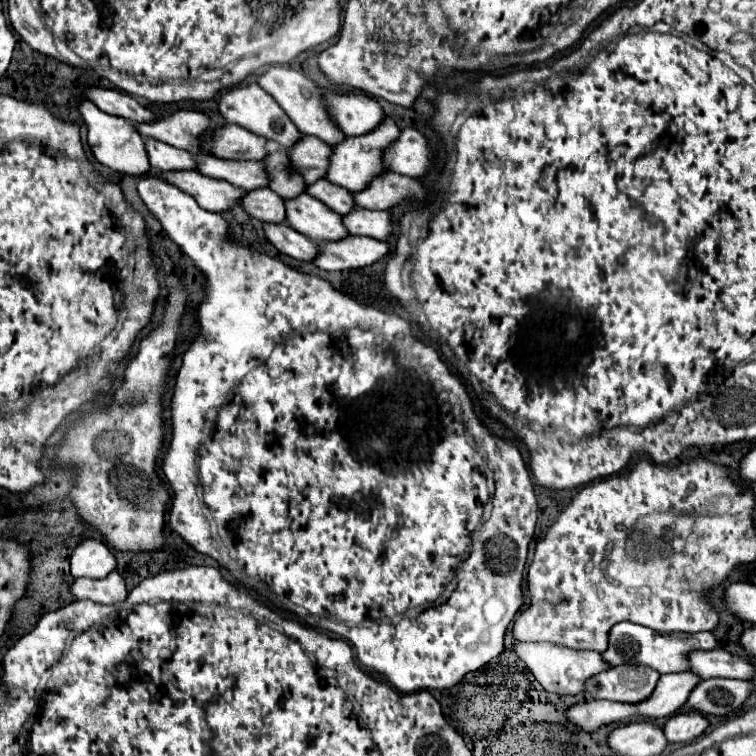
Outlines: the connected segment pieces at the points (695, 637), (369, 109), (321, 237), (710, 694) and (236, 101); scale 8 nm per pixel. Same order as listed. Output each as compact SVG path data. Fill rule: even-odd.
M621 622L611 628L609 636L609 648L603 652L603 658L611 666L619 664L645 664L657 670L659 674L667 672L683 672L689 670L689 654L693 650L715 650L719 648L721 642L713 632L657 632L633 622Z
M323 90L327 110L331 112L335 124L347 136L361 136L363 132L371 132L379 120L385 120L385 112L379 102L365 94L333 94Z
M309 194L285 200L285 208L287 224L313 242L335 242L347 238L349 234L341 216Z
M711 678L695 686L685 706L705 716L727 716L741 708L743 702L751 696L751 692L751 682Z
M249 84L249 86L237 86L237 88L229 88L221 94L221 102L219 102L219 112L223 114L223 118L231 124L239 124L263 138L275 140L279 144L283 144L285 148L291 148L293 140L299 140L299 130L297 126L291 122L291 118L283 112L283 108L275 102L273 96L269 96L259 84Z

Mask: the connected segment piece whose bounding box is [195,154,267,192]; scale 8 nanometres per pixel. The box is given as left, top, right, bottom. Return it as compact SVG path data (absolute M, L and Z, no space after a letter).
M197 156L197 170L209 178L227 180L243 190L267 188L267 172L263 172L263 162L241 162L241 160L219 160L215 156Z

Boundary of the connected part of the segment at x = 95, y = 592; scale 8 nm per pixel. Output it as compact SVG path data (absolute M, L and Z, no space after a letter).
M115 570L107 578L91 580L91 578L77 578L71 586L77 600L89 598L97 604L115 604L127 598L127 586L123 576Z

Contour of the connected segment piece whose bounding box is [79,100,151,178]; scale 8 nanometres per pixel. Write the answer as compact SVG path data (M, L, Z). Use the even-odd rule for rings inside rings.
M91 100L81 102L79 114L89 128L89 146L93 150L97 162L109 166L115 172L129 174L129 176L135 176L135 178L141 178L151 170L143 138L139 136L135 124L131 124L129 120L123 120L119 116L111 116L111 114L101 112L95 104L91 104Z

